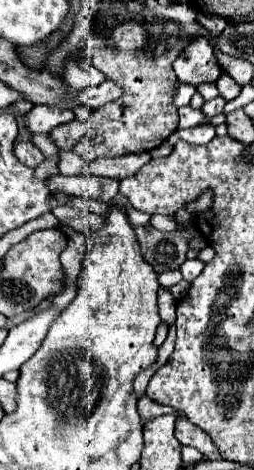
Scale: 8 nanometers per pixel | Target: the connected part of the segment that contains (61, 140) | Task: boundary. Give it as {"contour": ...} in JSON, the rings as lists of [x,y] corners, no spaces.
{"contour":[[[71,121],[69,125],[59,125],[51,131],[51,139],[59,149],[71,149],[91,127],[91,121]]]}

